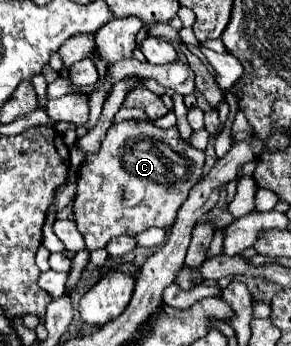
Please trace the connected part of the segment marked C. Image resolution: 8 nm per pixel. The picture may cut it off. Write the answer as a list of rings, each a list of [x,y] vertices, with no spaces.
[[[124,120],[120,124],[110,126],[98,154],[92,156],[78,170],[74,216],[78,230],[86,240],[86,248],[98,250],[104,248],[108,240],[112,240],[114,236],[120,234],[134,236],[152,226],[170,228],[178,208],[188,198],[190,188],[202,178],[202,166],[204,166],[204,152],[188,146],[180,138],[176,126],[162,130],[156,128],[152,122],[132,122],[132,120]]]

